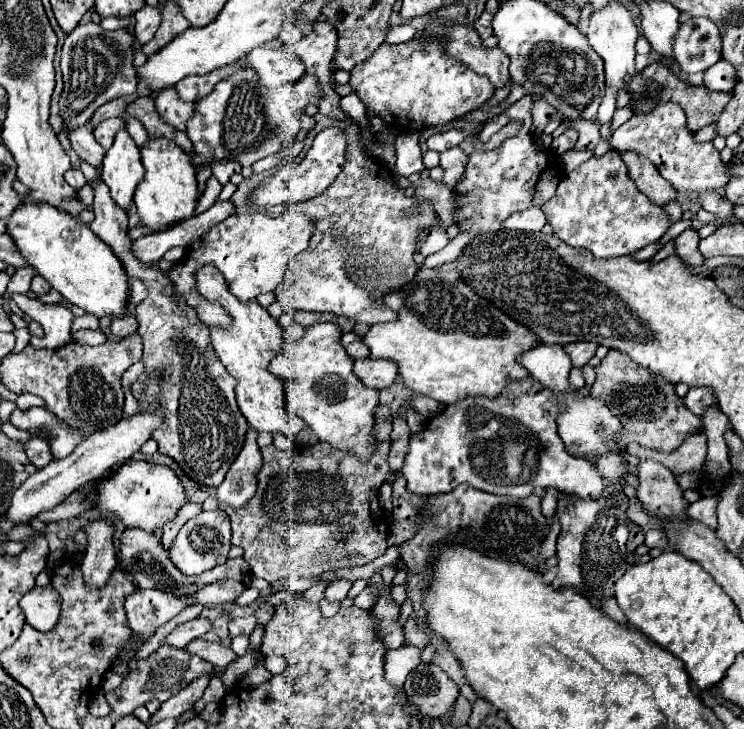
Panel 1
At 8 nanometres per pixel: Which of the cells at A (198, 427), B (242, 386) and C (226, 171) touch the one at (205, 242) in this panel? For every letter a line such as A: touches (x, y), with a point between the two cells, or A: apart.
A: touches (186, 301)
B: touches (215, 302)
C: apart

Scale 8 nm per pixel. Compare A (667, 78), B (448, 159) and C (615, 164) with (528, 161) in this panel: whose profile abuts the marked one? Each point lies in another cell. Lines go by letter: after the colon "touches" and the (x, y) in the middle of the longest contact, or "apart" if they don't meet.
A: apart
B: touches (463, 173)
C: touches (555, 190)

